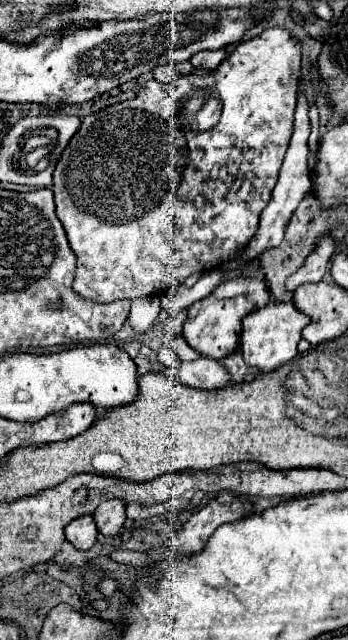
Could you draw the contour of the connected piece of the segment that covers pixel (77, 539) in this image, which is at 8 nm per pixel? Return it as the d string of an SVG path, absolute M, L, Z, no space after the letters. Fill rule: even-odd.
M83 515L81 519L71 521L65 527L65 537L71 541L77 549L91 549L97 537L97 525L91 515Z

